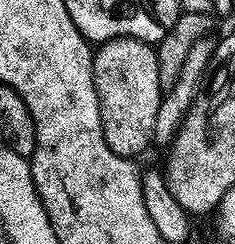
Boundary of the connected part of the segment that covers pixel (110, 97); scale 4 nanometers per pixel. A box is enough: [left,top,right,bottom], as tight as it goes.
[93,38,164,159]

